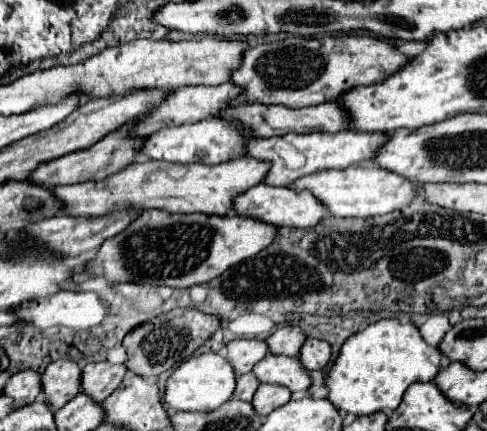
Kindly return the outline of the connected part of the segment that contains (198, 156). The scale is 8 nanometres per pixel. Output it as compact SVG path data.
M205 118L195 124L173 126L169 130L159 130L157 134L151 134L141 154L145 154L145 158L149 160L165 160L165 162L177 162L177 164L191 164L191 162L219 164L219 162L237 158L245 144L247 144L247 138L243 138L241 130L235 124L219 118Z

